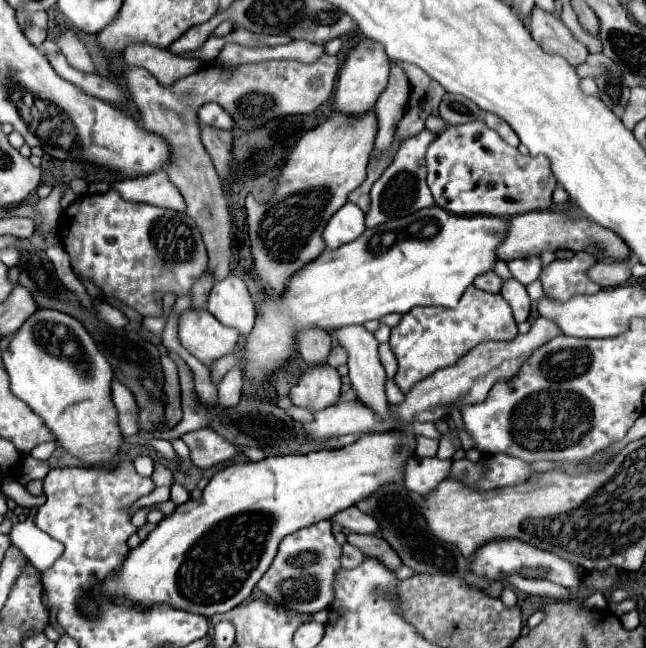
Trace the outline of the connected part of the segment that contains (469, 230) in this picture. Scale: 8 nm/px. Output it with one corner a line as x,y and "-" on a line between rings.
439,206
423,208
411,216
389,220
375,228
367,228
363,236
339,246
337,250
325,250
319,260
307,264
299,274
289,280
283,296
269,296
257,308
257,322
247,336
243,352
243,372
253,384
261,384
271,376
285,360
295,352
295,332
303,328
319,326
323,330
365,324
367,320
381,320
391,312
409,312
415,306
445,306
455,308
463,292
473,284
475,276
487,274
497,262
497,246
505,240
509,228
507,218
499,216
455,216

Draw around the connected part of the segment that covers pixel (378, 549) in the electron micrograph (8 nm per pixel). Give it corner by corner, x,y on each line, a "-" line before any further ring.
349,534
347,542
357,546
365,556
375,556
377,560
383,560
391,570
397,570
401,566
401,560
397,552
381,538
381,536
371,536
371,534

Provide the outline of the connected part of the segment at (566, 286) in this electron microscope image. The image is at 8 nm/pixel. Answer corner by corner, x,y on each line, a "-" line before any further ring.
579,252
571,260
555,260
547,268
541,270
539,280
543,282
545,296
557,302
567,302
569,298
577,294
595,294
601,288
587,280
587,268
595,264
597,260
587,254

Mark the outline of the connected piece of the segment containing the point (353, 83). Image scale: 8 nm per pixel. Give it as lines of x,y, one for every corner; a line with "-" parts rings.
365,40
361,44
357,44
349,52
345,64
341,66
339,80
337,80
337,90
335,90
333,110
343,112
343,114
347,114
351,118
359,118
359,116
371,112
375,108
377,98
387,88
387,82
389,82
389,58
383,52
383,46
375,44
371,40

